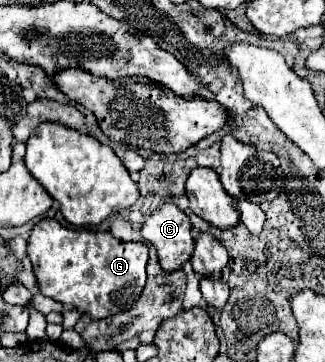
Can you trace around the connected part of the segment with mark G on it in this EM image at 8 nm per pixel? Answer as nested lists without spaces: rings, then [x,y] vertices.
[[[44,218],[34,226],[28,240],[28,256],[44,296],[74,306],[94,320],[130,310],[146,284],[148,246],[144,242],[122,242],[110,232],[70,230],[54,218]]]

